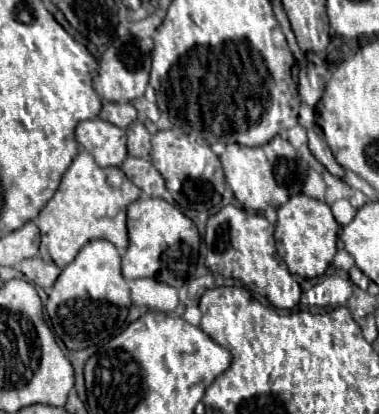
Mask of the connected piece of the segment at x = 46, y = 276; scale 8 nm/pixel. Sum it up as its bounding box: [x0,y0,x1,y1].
[21,257,61,289]

